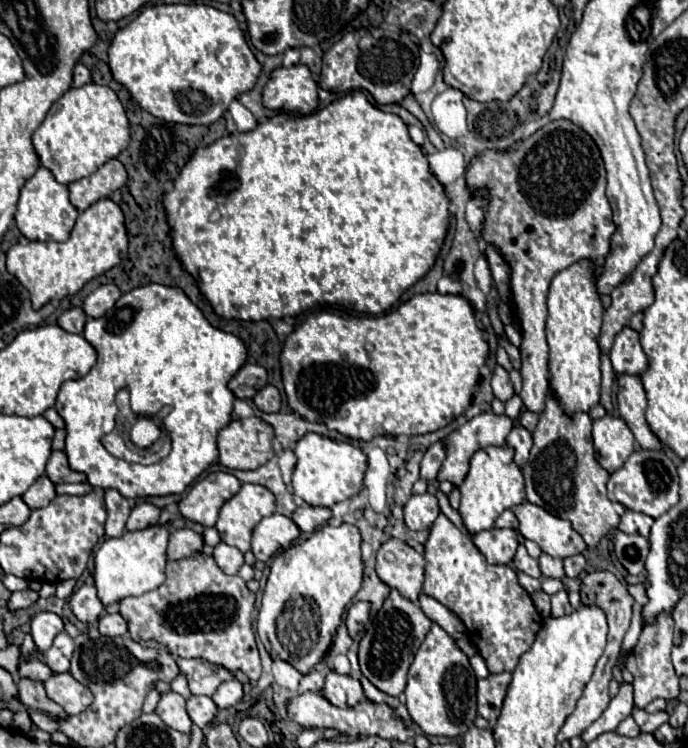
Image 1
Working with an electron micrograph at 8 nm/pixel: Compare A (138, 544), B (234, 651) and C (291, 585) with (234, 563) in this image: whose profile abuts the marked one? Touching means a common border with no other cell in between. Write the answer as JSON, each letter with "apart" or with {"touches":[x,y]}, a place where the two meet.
{"A":"apart","B":{"touches":[221,569]},"C":"apart"}

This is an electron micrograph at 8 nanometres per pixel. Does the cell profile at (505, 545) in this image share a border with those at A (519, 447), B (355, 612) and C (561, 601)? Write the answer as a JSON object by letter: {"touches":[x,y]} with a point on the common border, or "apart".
{"A":"apart","B":"apart","C":"apart"}

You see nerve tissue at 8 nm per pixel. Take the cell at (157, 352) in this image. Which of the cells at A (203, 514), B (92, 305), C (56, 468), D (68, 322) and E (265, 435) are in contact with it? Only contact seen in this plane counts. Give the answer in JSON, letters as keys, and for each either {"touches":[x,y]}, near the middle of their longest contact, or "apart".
{"A":{"touches":[194,482]},"B":{"touches":[106,310]},"C":{"touches":[72,468]},"D":{"touches":[84,325]},"E":{"touches":[217,438]}}

